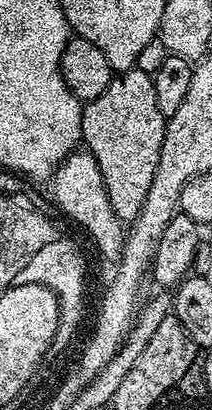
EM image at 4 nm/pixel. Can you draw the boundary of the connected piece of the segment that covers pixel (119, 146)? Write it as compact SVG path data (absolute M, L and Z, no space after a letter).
M142 67L119 72L104 95L96 95L82 106L81 144L99 165L112 211L123 223L134 221L144 199L148 199L148 187L152 187L156 163L160 163L160 147L164 147L167 120L156 105L153 76Z

